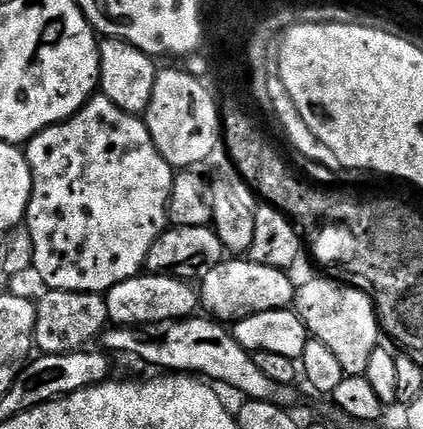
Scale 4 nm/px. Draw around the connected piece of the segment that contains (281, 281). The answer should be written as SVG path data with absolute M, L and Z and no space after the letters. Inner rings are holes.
M225 260L199 279L199 305L208 309L205 311L211 317L225 324L234 324L239 318L254 316L258 312L286 310L295 303L298 289L291 276L287 270L266 267L251 260Z

